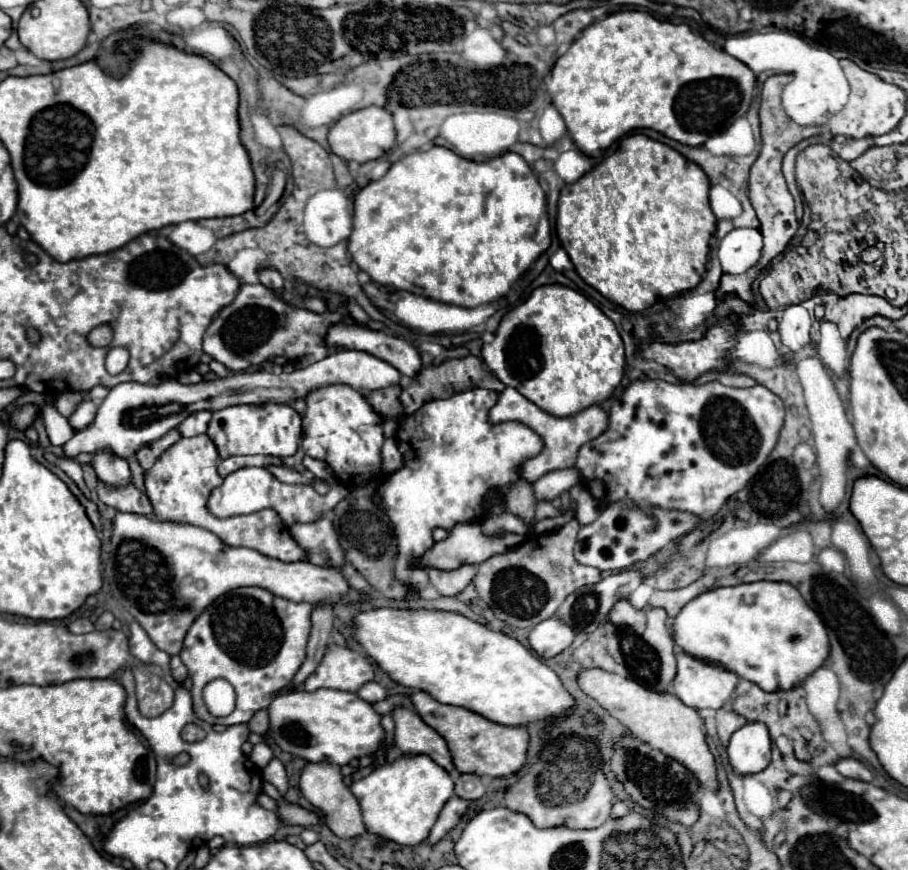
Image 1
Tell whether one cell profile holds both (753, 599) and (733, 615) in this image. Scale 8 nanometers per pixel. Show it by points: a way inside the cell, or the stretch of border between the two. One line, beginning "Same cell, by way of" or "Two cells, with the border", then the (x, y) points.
Same cell, by way of (739, 590)

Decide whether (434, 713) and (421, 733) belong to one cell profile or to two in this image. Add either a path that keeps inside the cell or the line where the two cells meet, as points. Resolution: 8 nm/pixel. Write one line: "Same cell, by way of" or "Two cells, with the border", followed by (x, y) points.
Two cells, with the border (413, 708), (420, 715), (422, 721), (426, 722), (426, 725), (432, 727), (436, 733), (439, 733), (446, 740), (455, 765), (455, 771)

